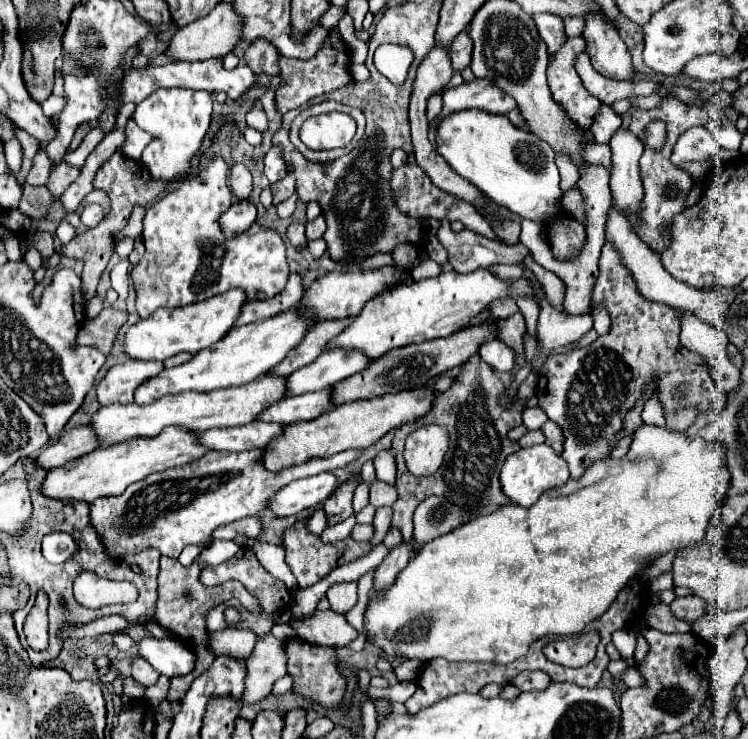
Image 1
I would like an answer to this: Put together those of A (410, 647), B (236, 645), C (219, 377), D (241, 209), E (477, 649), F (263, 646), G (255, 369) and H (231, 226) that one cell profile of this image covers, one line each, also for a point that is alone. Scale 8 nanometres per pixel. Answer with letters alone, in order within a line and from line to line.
A E
B
C G
D H
F

